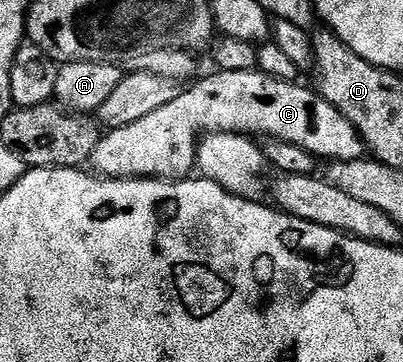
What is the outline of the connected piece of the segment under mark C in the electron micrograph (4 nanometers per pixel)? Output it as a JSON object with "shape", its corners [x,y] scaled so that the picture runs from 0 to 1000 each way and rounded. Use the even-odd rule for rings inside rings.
{"shape":[[[529,196],[529,210],[509,221],[489,218],[459,249],[439,251],[432,282],[412,282],[392,304],[362,315],[362,326],[342,326],[342,337],[323,337],[323,348],[280,354],[251,373],[233,403],[223,464],[236,483],[273,497],[414,497],[434,503],[479,483],[486,464],[486,414],[491,381],[524,376],[531,365],[573,365],[583,376],[643,381],[744,403],[769,428],[804,448],[878,448],[906,428],[903,384],[868,348],[868,337],[819,282],[809,282],[792,251],[772,240],[752,243],[744,227],[700,227],[670,215],[658,199]]]}

